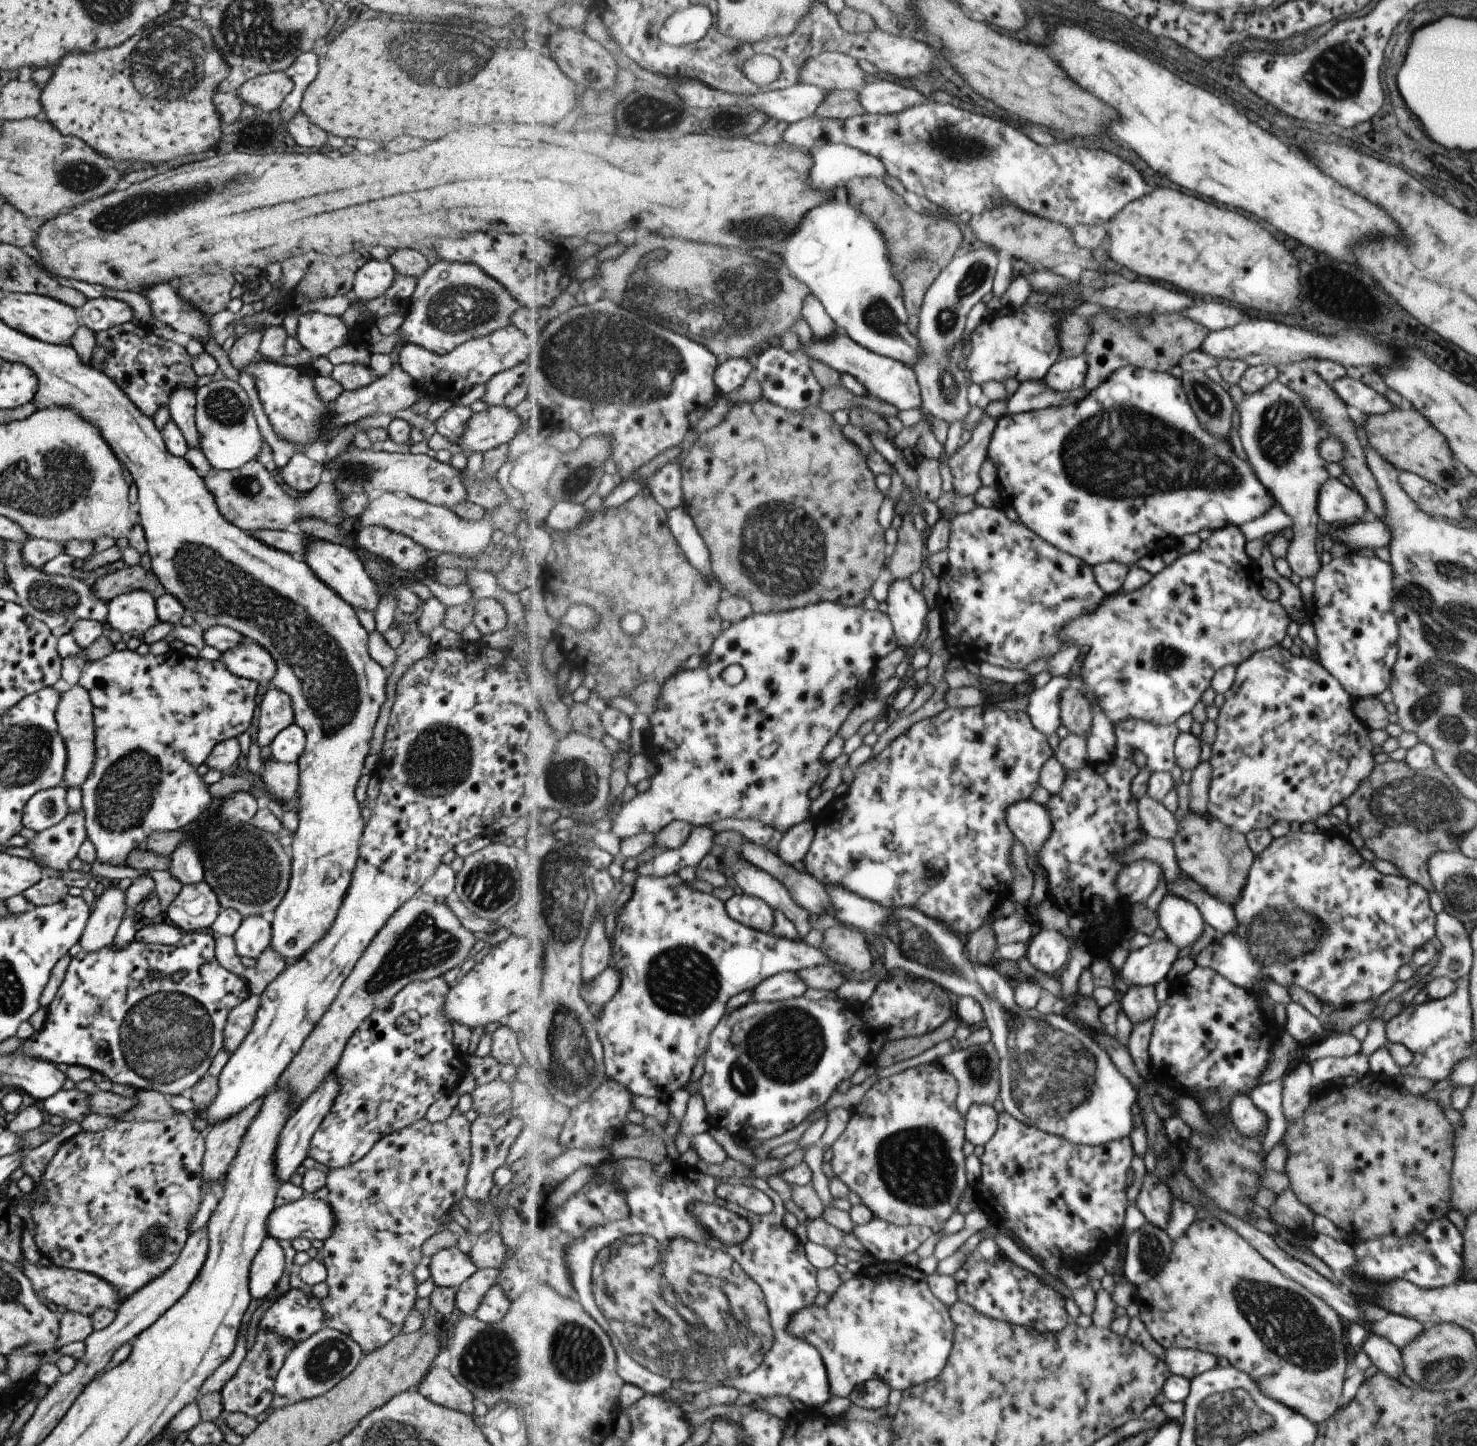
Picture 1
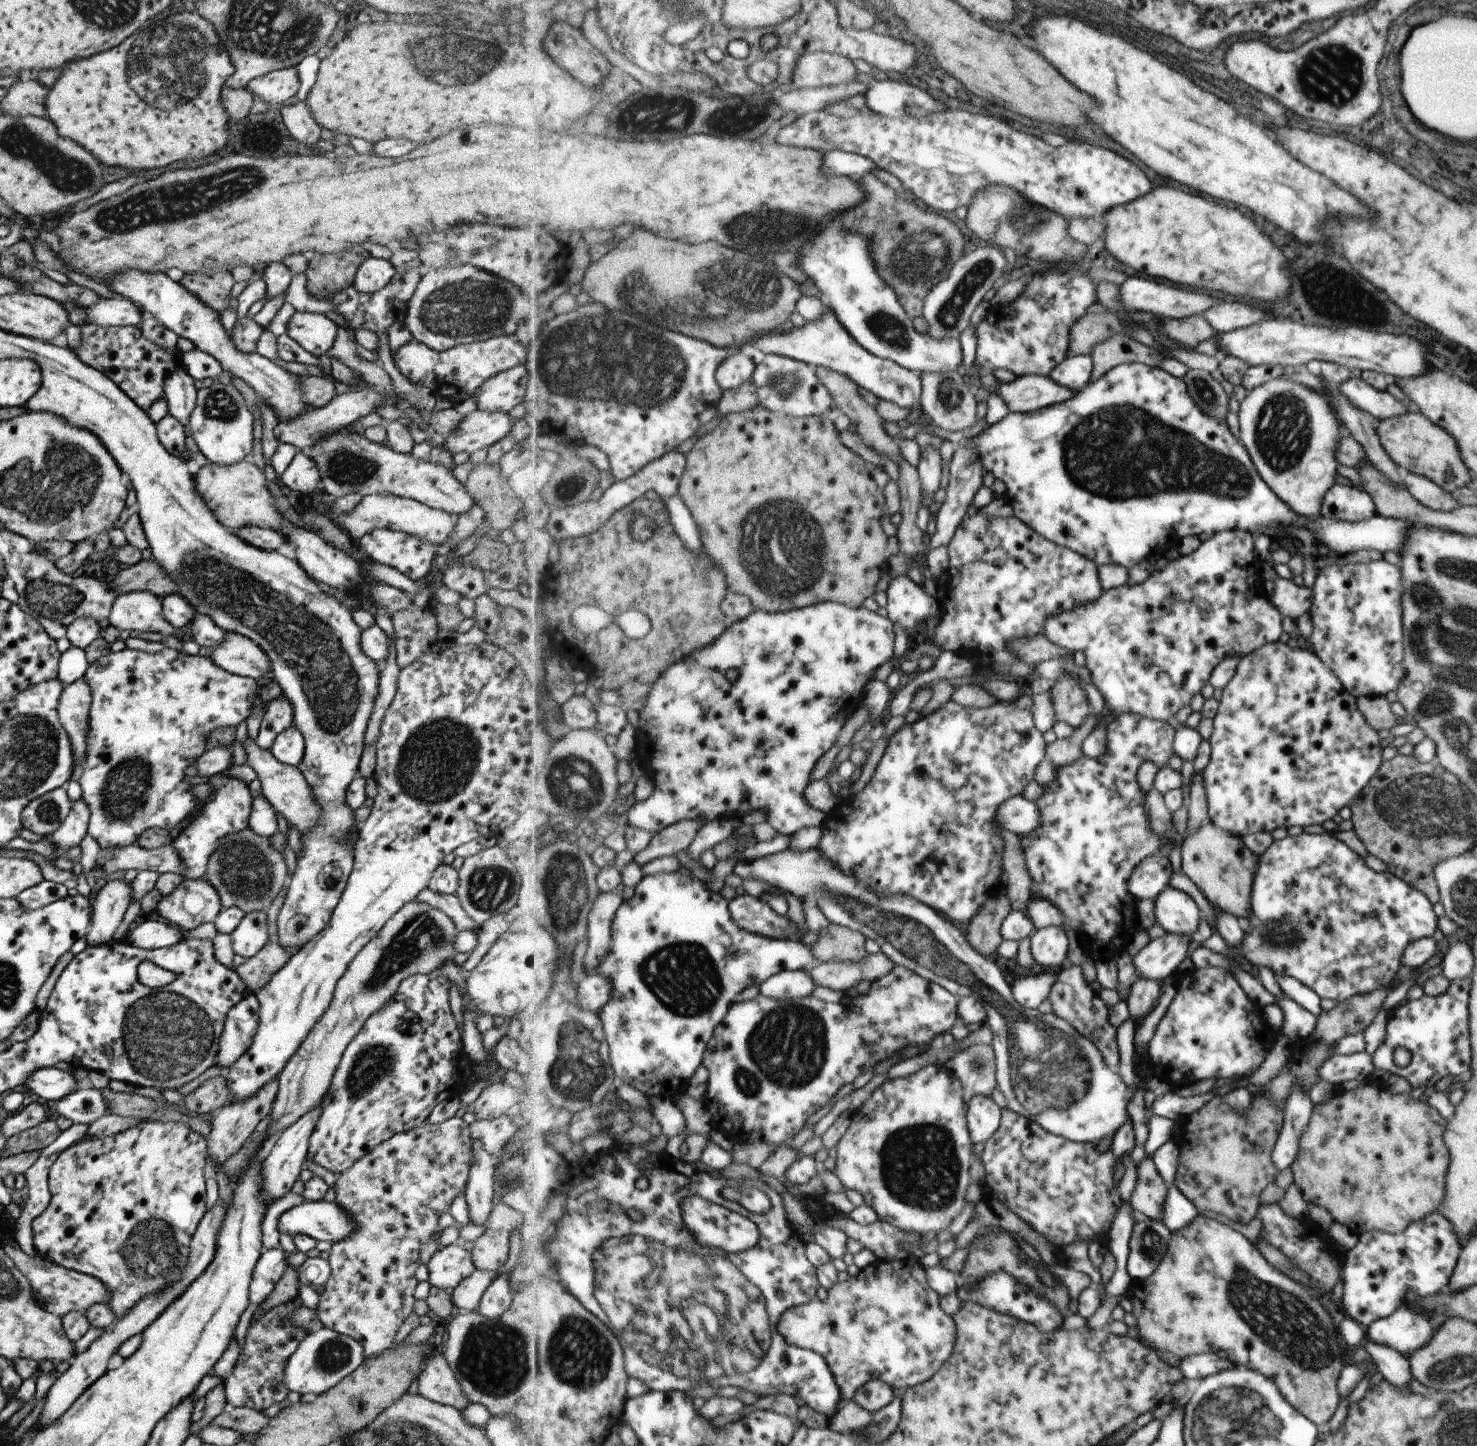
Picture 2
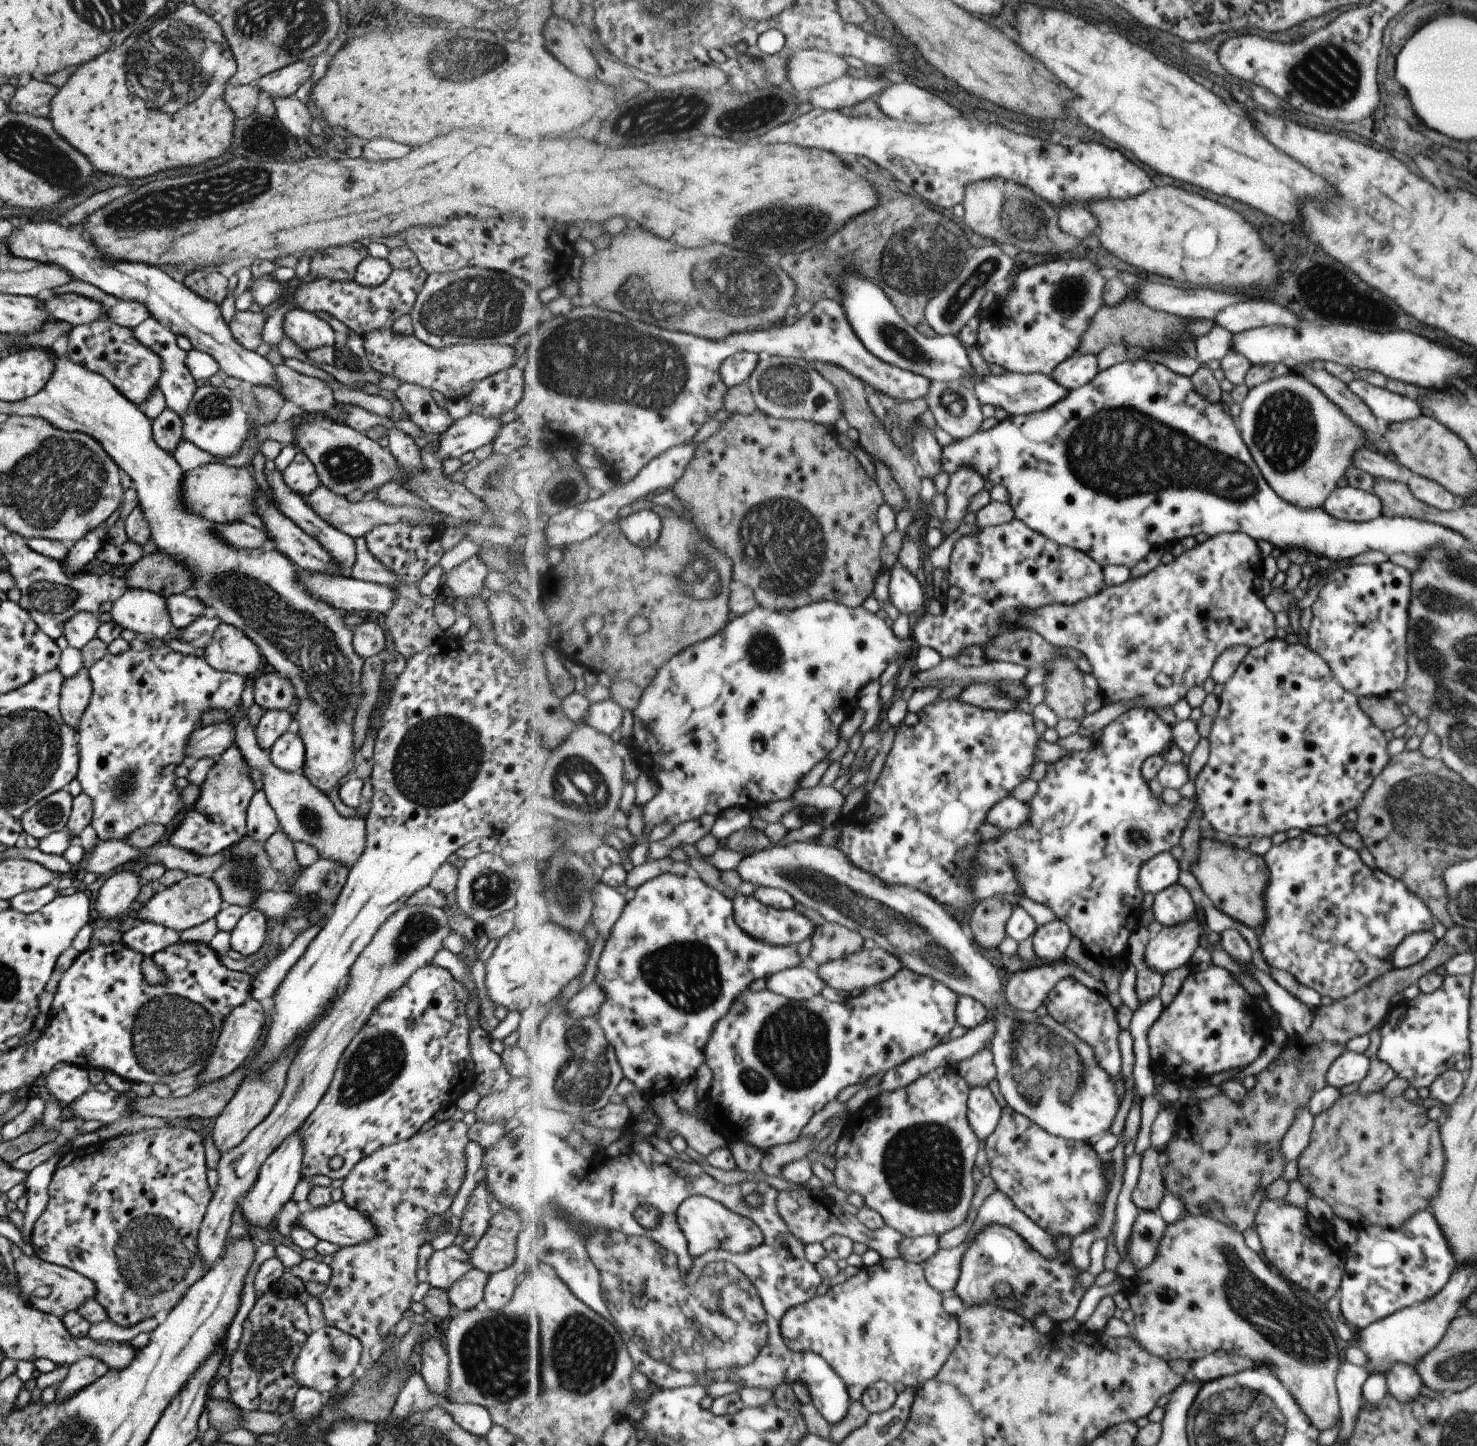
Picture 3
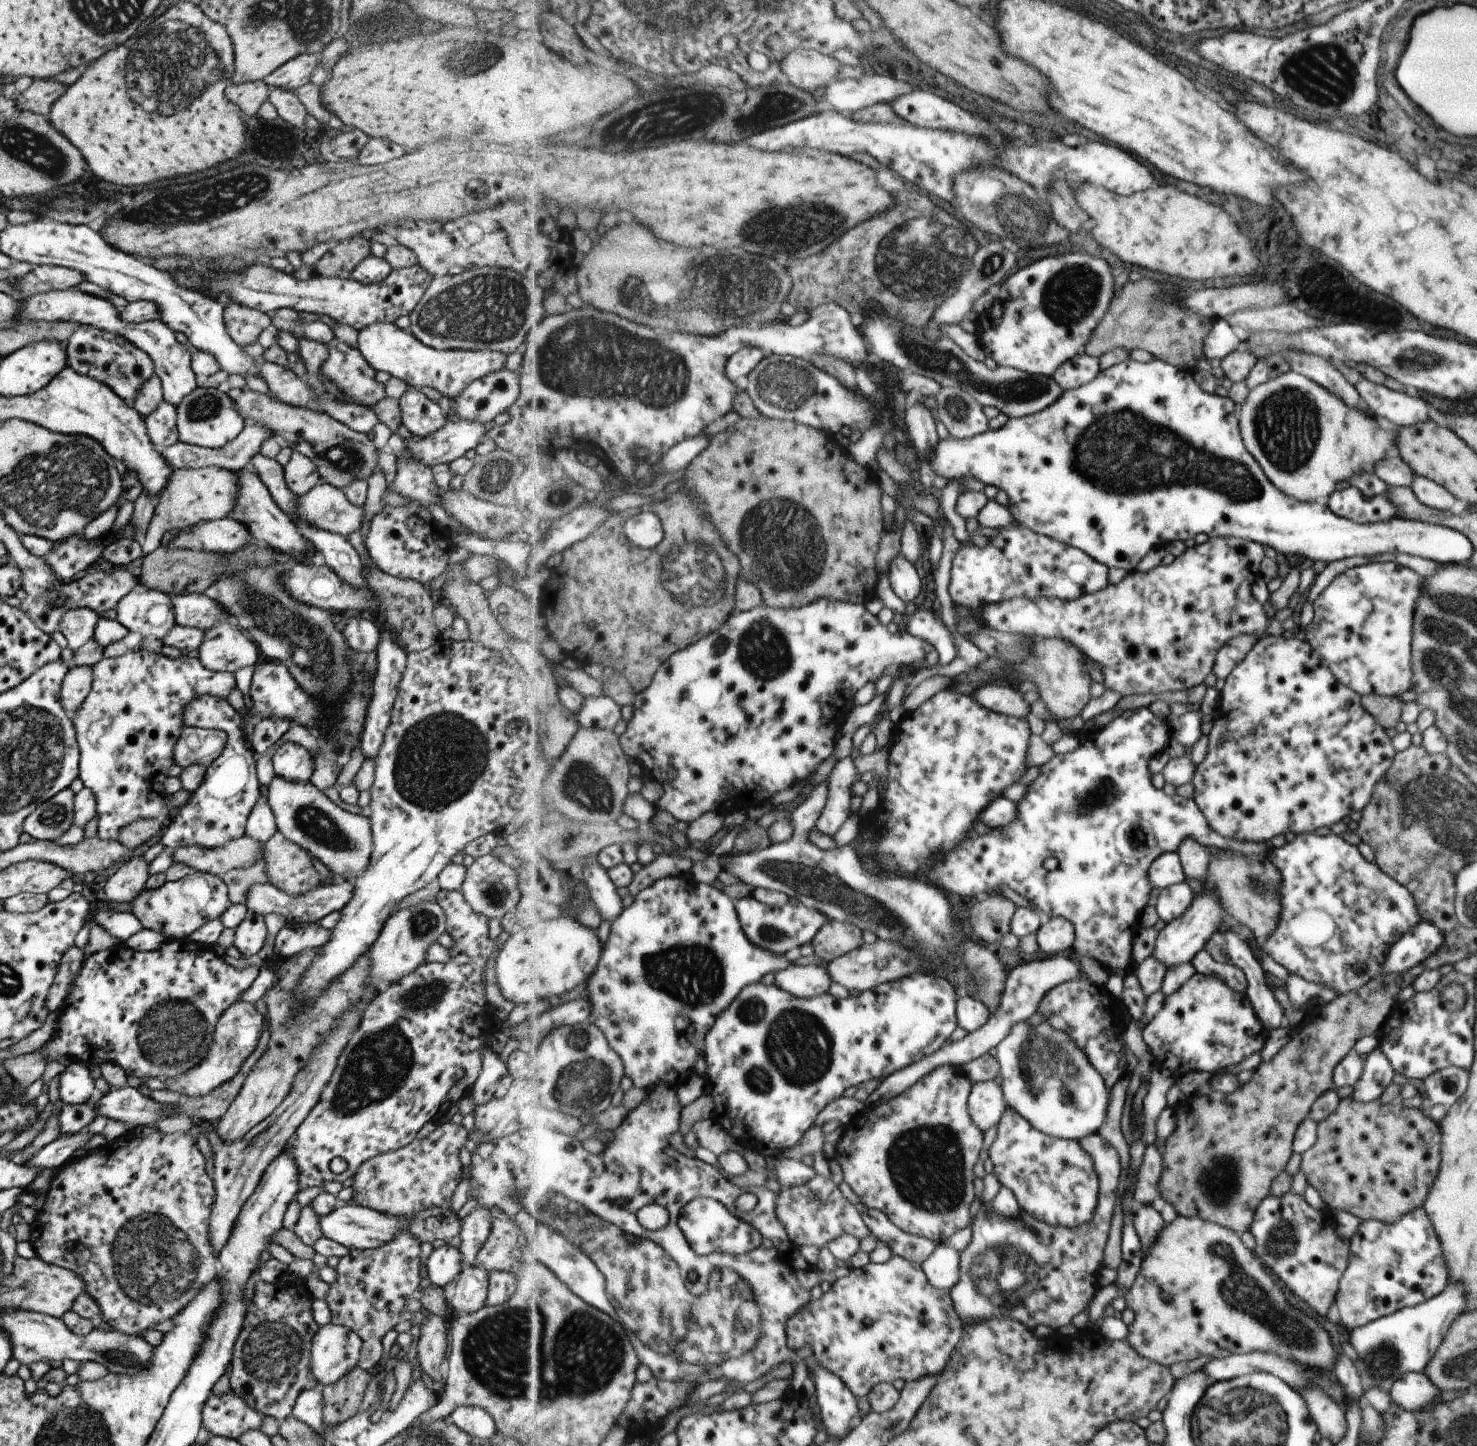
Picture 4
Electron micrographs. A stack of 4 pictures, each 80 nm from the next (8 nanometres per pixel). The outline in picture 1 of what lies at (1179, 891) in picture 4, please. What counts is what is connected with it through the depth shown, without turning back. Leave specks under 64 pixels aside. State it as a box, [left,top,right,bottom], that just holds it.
[1158,892,1203,949]

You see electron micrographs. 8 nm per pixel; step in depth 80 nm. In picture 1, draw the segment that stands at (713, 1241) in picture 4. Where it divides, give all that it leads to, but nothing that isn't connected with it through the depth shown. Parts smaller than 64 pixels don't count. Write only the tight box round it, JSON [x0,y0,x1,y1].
[688,1201,752,1245]

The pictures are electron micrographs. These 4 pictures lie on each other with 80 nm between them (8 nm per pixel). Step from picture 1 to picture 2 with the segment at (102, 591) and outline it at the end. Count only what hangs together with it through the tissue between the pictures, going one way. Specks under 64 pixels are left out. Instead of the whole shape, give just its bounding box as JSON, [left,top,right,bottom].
[107,556,176,599]

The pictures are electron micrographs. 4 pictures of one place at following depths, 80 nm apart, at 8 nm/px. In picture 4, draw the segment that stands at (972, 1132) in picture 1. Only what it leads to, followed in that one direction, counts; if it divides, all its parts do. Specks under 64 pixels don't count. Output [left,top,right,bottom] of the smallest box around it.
[968,1081,1009,1136]

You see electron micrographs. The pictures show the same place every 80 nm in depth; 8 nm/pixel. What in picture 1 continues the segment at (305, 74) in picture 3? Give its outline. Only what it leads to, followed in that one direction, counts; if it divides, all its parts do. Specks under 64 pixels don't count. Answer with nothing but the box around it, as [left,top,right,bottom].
[236,71,293,112]

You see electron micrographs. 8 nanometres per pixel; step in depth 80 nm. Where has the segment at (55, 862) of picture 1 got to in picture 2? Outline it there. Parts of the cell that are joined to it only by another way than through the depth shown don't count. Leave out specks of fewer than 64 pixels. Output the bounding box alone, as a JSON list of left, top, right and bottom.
[47,797,90,857]

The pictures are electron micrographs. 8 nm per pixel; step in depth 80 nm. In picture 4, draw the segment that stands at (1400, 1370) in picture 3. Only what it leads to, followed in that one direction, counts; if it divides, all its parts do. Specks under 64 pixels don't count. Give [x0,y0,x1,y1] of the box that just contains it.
[1389,1372,1439,1412]

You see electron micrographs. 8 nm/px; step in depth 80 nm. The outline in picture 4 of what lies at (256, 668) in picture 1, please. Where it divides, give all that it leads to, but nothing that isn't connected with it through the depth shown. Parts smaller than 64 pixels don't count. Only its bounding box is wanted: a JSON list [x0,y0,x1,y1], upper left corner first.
[197,618,257,674]

